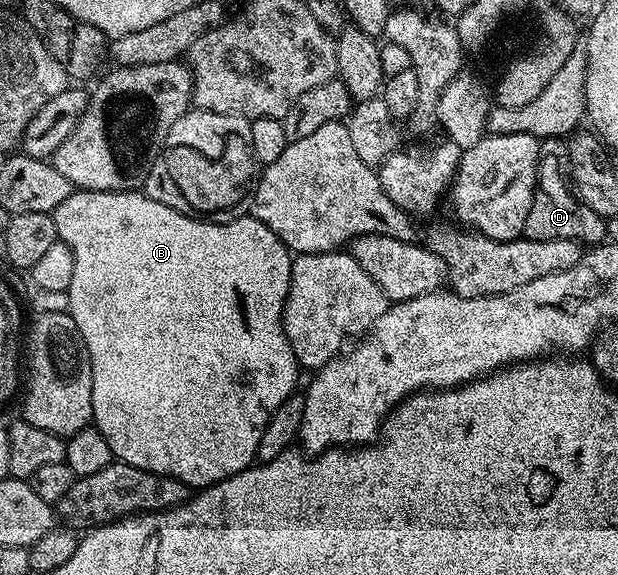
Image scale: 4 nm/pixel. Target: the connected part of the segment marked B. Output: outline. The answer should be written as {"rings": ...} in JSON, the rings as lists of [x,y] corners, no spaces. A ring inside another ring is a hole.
{"rings":[[[75,189],[74,193],[68,196],[68,200],[64,200],[64,204],[57,206],[52,213],[54,215],[54,223],[56,224],[56,232],[58,233],[58,241],[63,242],[72,252],[72,284],[68,291],[70,296],[70,309],[68,313],[72,316],[72,320],[88,348],[88,356],[92,364],[92,412],[94,413],[92,422],[96,429],[104,436],[104,440],[108,440],[108,448],[112,448],[115,459],[124,464],[132,464],[136,468],[146,470],[150,474],[163,474],[169,478],[175,478],[191,488],[211,486],[228,476],[236,476],[241,470],[246,470],[249,466],[255,465],[258,449],[260,448],[260,436],[264,436],[264,428],[268,428],[268,420],[272,420],[276,408],[280,408],[280,404],[284,404],[284,400],[288,400],[290,395],[295,393],[297,386],[294,385],[297,384],[298,373],[300,373],[298,360],[294,357],[292,348],[288,344],[288,336],[282,327],[282,313],[284,312],[284,304],[288,296],[288,288],[290,287],[292,254],[276,236],[276,232],[272,232],[272,228],[268,228],[264,223],[252,216],[234,218],[230,222],[212,222],[201,218],[191,218],[189,214],[181,214],[172,208],[168,208],[168,204],[160,204],[156,200],[152,200],[144,192],[135,192],[133,190]]]}

